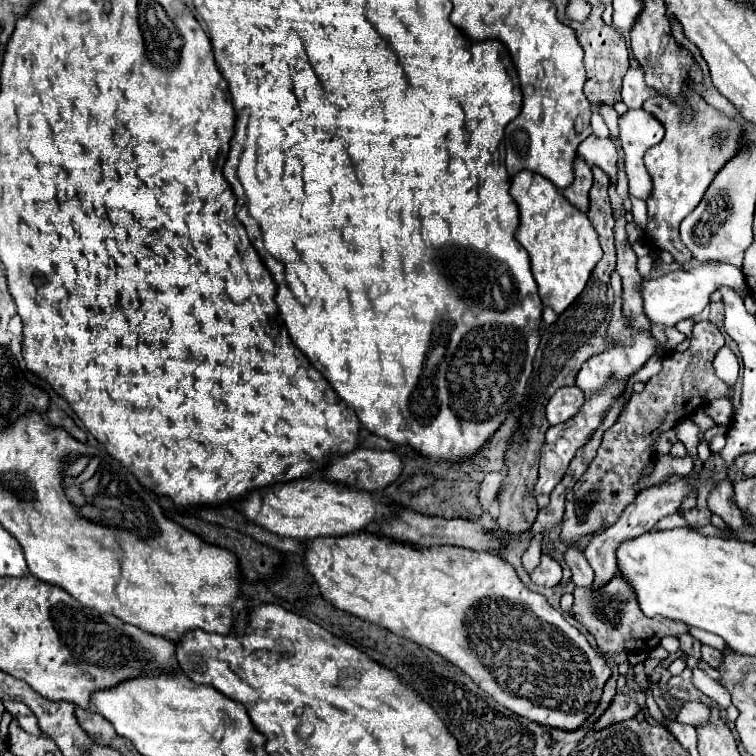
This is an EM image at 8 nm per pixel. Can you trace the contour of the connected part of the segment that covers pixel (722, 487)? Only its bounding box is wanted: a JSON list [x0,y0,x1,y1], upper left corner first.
[707,476,743,528]

